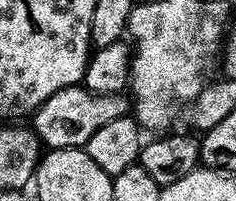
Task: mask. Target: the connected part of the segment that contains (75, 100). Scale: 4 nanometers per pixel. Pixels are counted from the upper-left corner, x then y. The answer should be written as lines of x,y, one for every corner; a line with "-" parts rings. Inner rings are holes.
70,85
67,89
56,91
56,95
52,95
34,110
32,130
41,144
50,149
85,147
88,139
92,139
92,135
96,135
96,131
104,127
104,123
112,123
112,119
127,116
127,113
128,101
125,96
118,93
94,94
86,88

